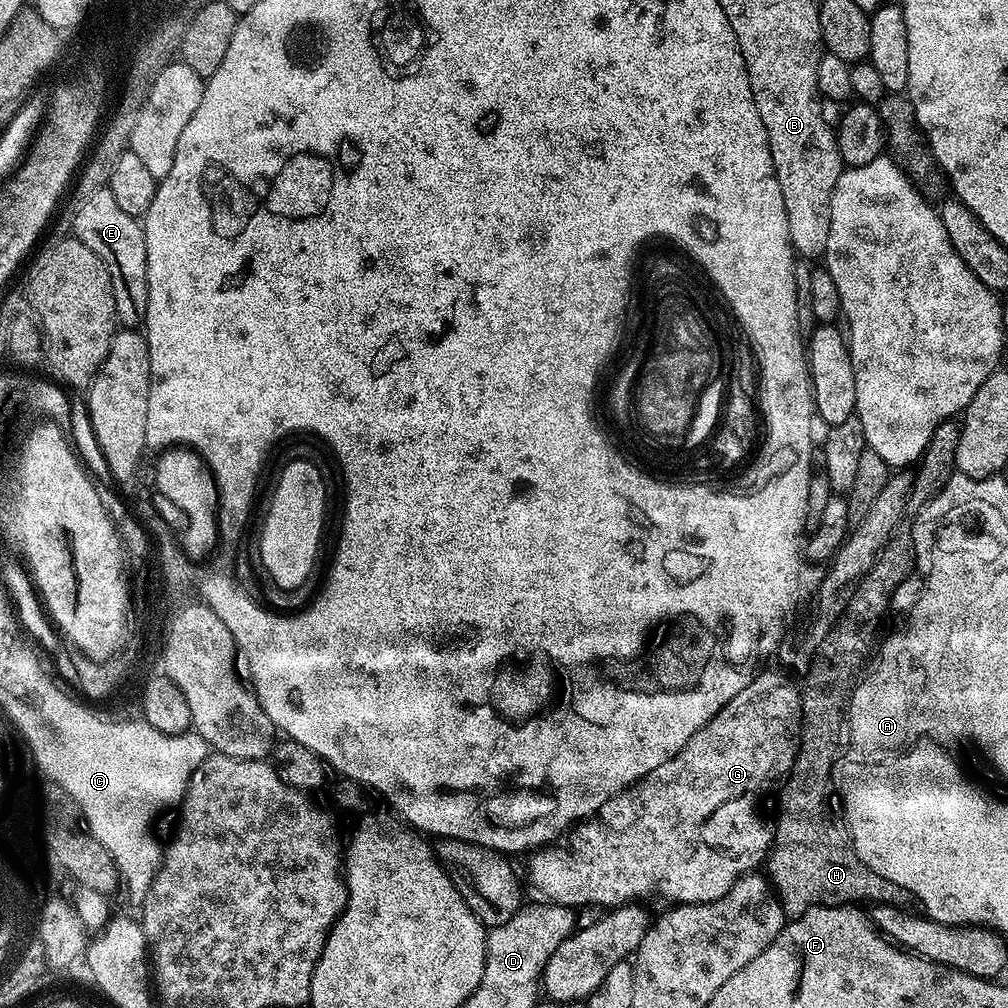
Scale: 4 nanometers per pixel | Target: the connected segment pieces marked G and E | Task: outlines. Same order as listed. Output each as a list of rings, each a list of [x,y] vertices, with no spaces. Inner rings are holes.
[[[764,670],[753,676],[751,682],[746,686],[746,690],[734,694],[734,698],[730,698],[730,702],[726,702],[726,706],[722,706],[719,714],[710,722],[706,722],[706,726],[702,726],[702,730],[698,730],[698,734],[694,734],[694,738],[690,738],[690,742],[681,752],[674,754],[674,758],[662,762],[662,766],[658,766],[658,770],[650,770],[650,774],[646,774],[643,780],[639,780],[636,784],[631,784],[616,796],[610,797],[600,807],[597,815],[575,825],[566,836],[568,848],[545,846],[533,851],[530,856],[532,861],[528,864],[528,874],[537,890],[545,896],[543,899],[553,904],[562,904],[565,908],[573,910],[581,910],[580,908],[586,907],[587,904],[601,904],[601,909],[611,910],[629,902],[652,900],[655,896],[661,896],[662,899],[669,900],[667,903],[672,906],[678,904],[705,904],[722,898],[722,894],[726,894],[730,890],[730,886],[734,886],[734,882],[755,873],[759,869],[756,867],[759,864],[761,867],[767,861],[774,847],[773,829],[770,827],[769,821],[767,824],[760,817],[759,810],[756,809],[760,804],[760,795],[775,780],[780,782],[787,777],[788,773],[792,771],[792,764],[796,760],[796,751],[800,748],[800,688],[797,685],[792,685],[787,680],[789,677],[783,671],[777,671],[767,672],[767,670]]]
[[[96,186],[91,190],[93,192],[81,202],[72,220],[75,239],[90,246],[90,250],[102,258],[102,266],[106,266],[106,274],[110,274],[110,286],[114,286],[117,321],[124,326],[139,325],[144,319],[148,301],[144,225],[137,217],[119,208],[118,201],[108,187]]]

